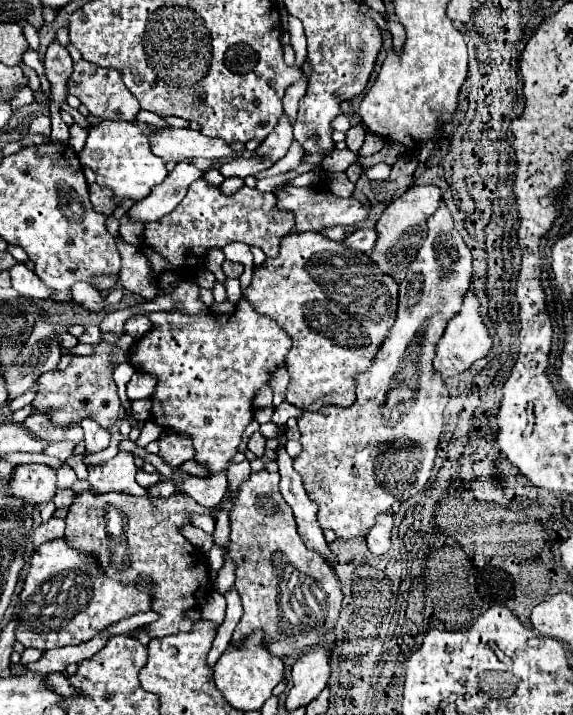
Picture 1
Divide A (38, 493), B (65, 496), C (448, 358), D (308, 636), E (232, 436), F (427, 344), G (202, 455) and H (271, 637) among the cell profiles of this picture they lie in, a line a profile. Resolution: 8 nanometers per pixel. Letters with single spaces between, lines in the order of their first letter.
A
B
C
D H
E G
F

